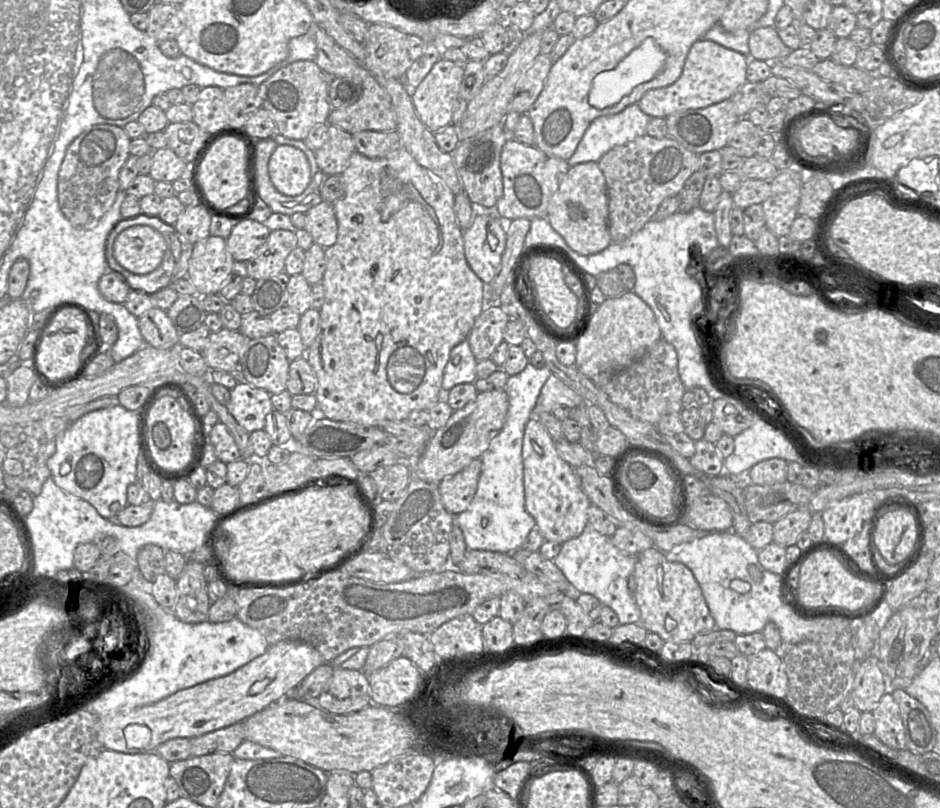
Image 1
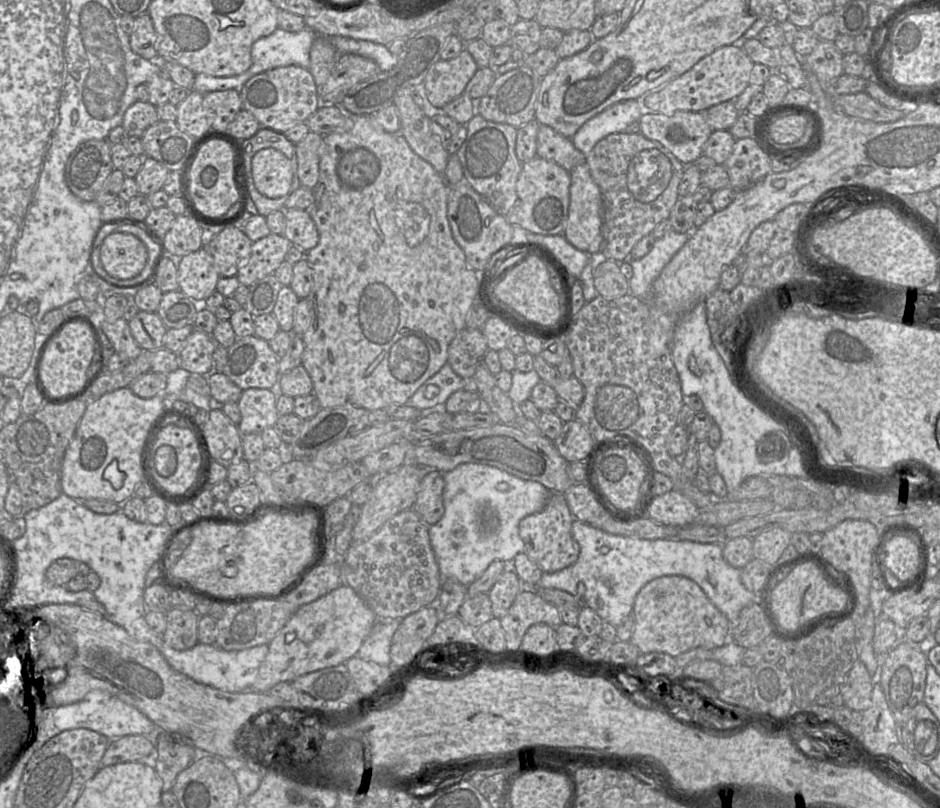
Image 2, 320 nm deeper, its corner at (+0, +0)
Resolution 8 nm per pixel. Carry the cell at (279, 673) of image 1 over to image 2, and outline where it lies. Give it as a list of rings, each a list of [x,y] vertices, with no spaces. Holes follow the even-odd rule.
[[[347,585],[301,606],[268,644],[269,650],[257,678],[252,688],[246,691],[268,693],[280,682],[292,682],[302,675],[345,664],[357,656],[377,621],[374,611]]]

